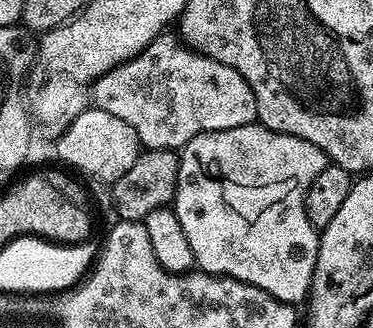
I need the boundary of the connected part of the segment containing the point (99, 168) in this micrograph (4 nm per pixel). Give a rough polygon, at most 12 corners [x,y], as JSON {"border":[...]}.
{"border":[[98,109],[58,132],[55,155],[116,183],[141,150],[133,125]]}

